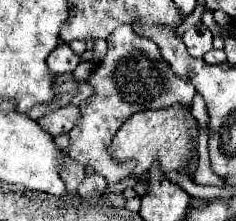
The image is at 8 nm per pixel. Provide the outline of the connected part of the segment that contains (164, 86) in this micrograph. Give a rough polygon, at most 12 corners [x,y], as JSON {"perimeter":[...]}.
{"perimeter":[[129,24],[107,38],[67,154],[107,184],[133,168],[107,146],[141,110],[191,104],[157,44]]}

